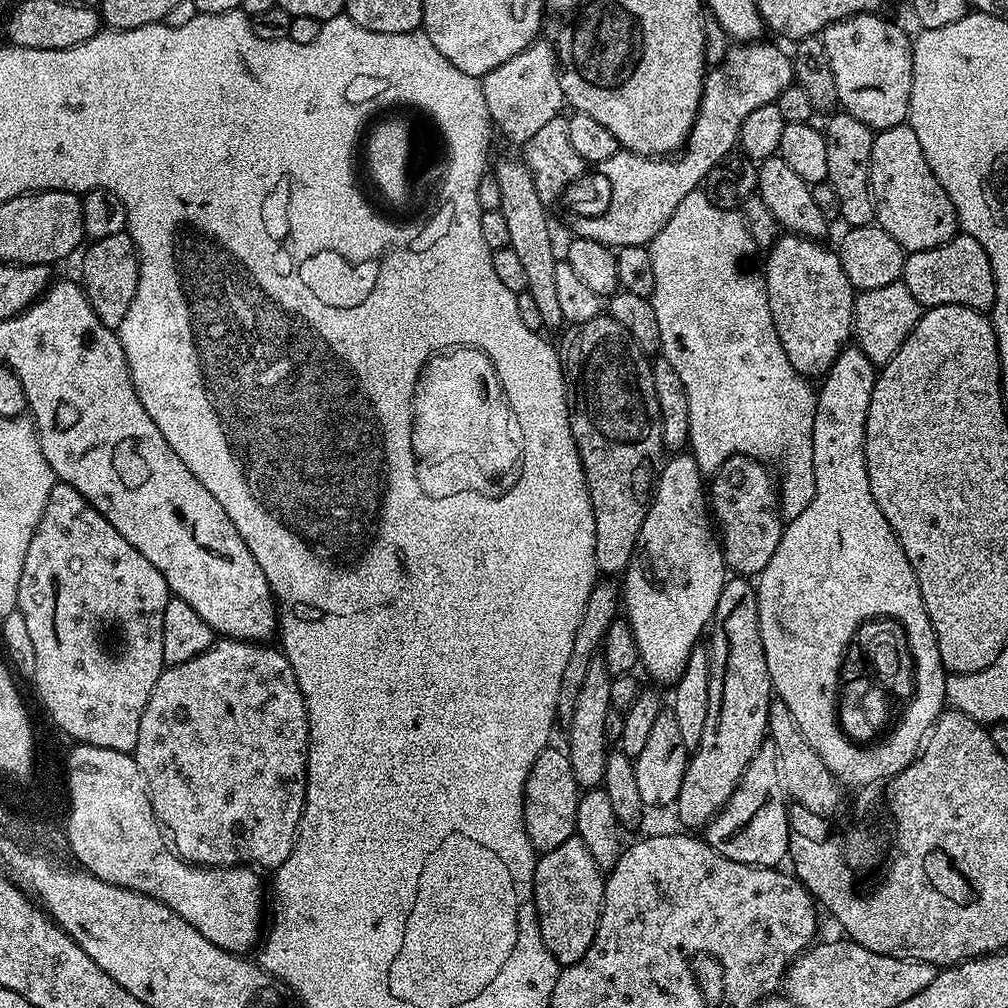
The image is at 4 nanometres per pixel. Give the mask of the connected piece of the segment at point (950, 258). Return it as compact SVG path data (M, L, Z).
M963 234L953 236L950 242L937 248L907 253L902 282L924 310L943 304L988 310L996 303L996 280L986 250L974 238Z

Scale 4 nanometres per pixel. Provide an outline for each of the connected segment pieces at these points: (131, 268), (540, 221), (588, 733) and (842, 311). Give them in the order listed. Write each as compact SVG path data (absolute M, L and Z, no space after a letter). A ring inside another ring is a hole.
M122 231L110 234L110 238L91 241L83 252L78 280L86 298L94 314L98 314L98 318L107 328L119 329L122 318L126 318L126 310L130 310L130 302L134 302L134 290L138 290L140 254L136 250L136 243L130 239L127 231Z
M519 159L495 161L494 175L498 178L498 186L502 190L502 206L500 213L506 218L510 242L508 247L518 254L522 266L526 269L526 286L530 298L538 305L542 314L544 328L561 327L564 324L562 309L558 302L558 294L554 279L554 266L558 263L556 248L552 245L552 228L548 225L549 209L538 198L538 189L534 187L534 178L530 170Z
M595 658L587 667L586 679L578 693L578 700L574 704L574 714L566 724L568 730L568 761L574 770L574 778L581 789L599 788L604 782L606 770L606 758L609 749L604 739L604 727L606 726L606 714L613 708L610 702L610 686L613 673L604 665L603 659Z
M784 234L772 248L767 249L768 261L762 267L764 285L768 291L770 314L774 318L774 330L778 330L778 338L782 342L782 350L786 350L786 358L790 358L790 366L805 378L823 377L825 372L838 358L841 348L849 343L853 335L852 311L856 305L857 293L852 287L850 278L846 278L846 270L842 270L842 262L835 251L832 252L816 238Z

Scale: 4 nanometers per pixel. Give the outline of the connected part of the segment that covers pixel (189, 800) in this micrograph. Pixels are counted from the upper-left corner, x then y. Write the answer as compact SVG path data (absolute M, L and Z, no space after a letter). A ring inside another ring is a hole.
M217 639L205 652L198 654L198 658L165 667L158 682L154 682L150 702L146 702L146 710L142 710L142 722L138 726L138 746L134 755L146 778L152 813L170 837L176 855L190 864L210 868L255 866L260 870L275 870L282 862L286 862L286 858L290 858L290 850L296 846L300 816L304 813L304 795L308 792L308 711L294 678L294 670L290 670L290 662L279 647L268 647L272 646L264 642Z

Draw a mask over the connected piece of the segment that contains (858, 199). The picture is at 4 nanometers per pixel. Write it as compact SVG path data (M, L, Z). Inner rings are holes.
M840 110L827 117L828 128L823 129L826 138L826 166L828 167L827 183L834 186L838 193L838 206L840 207L840 220L848 228L861 228L867 224L873 223L874 209L872 207L872 186L868 183L870 178L870 154L872 153L873 129L868 128L858 118L854 118L849 112Z

